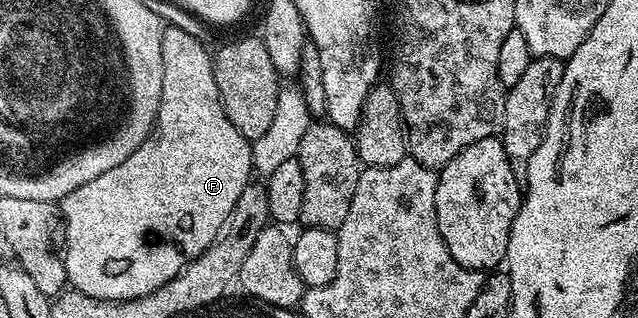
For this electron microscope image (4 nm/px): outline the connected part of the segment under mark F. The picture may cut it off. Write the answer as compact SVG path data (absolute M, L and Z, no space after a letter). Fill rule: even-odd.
M165 27L162 31L162 94L152 131L141 140L139 146L130 154L130 158L126 158L126 162L114 166L114 170L106 170L106 174L98 174L94 182L86 182L86 186L78 186L78 190L66 194L64 199L59 201L58 212L62 217L62 228L64 224L62 259L66 266L68 284L75 291L99 300L137 300L140 296L158 290L158 286L170 282L170 278L177 276L191 260L198 258L198 254L206 250L206 246L210 246L210 242L214 242L214 234L222 230L222 222L226 222L226 214L234 210L234 202L238 202L238 194L242 194L242 190L253 179L252 145L237 130L234 122L230 122L222 106L212 62L213 57L210 52L204 49L203 42L194 33L187 32L184 28Z

